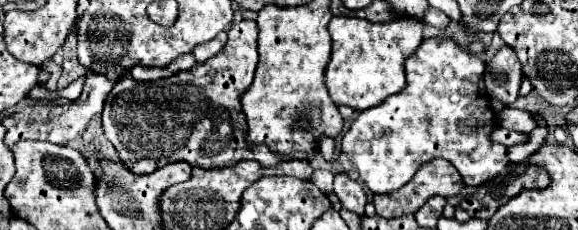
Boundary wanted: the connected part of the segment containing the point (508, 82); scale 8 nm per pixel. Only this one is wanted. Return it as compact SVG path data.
M501 47L497 55L487 63L485 71L485 87L491 97L499 97L499 101L513 103L519 95L523 73L519 59L515 57L515 51L511 47Z

